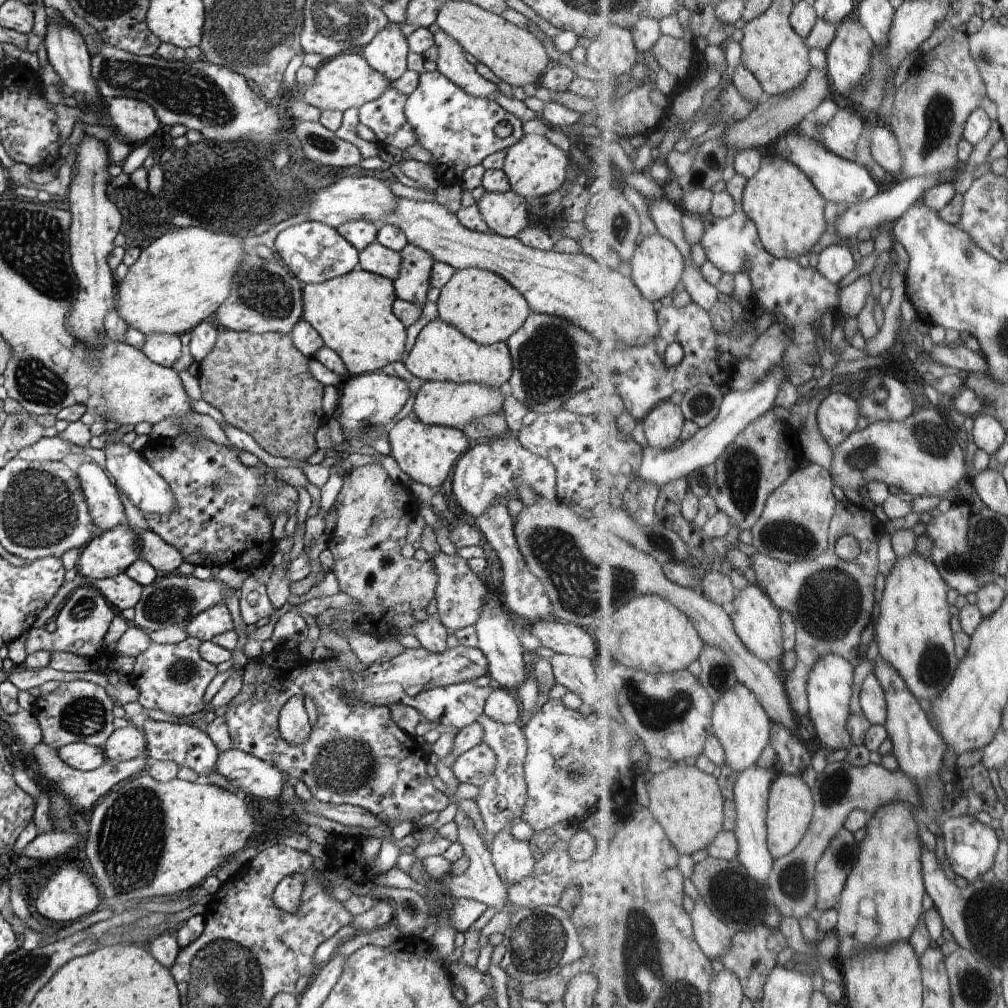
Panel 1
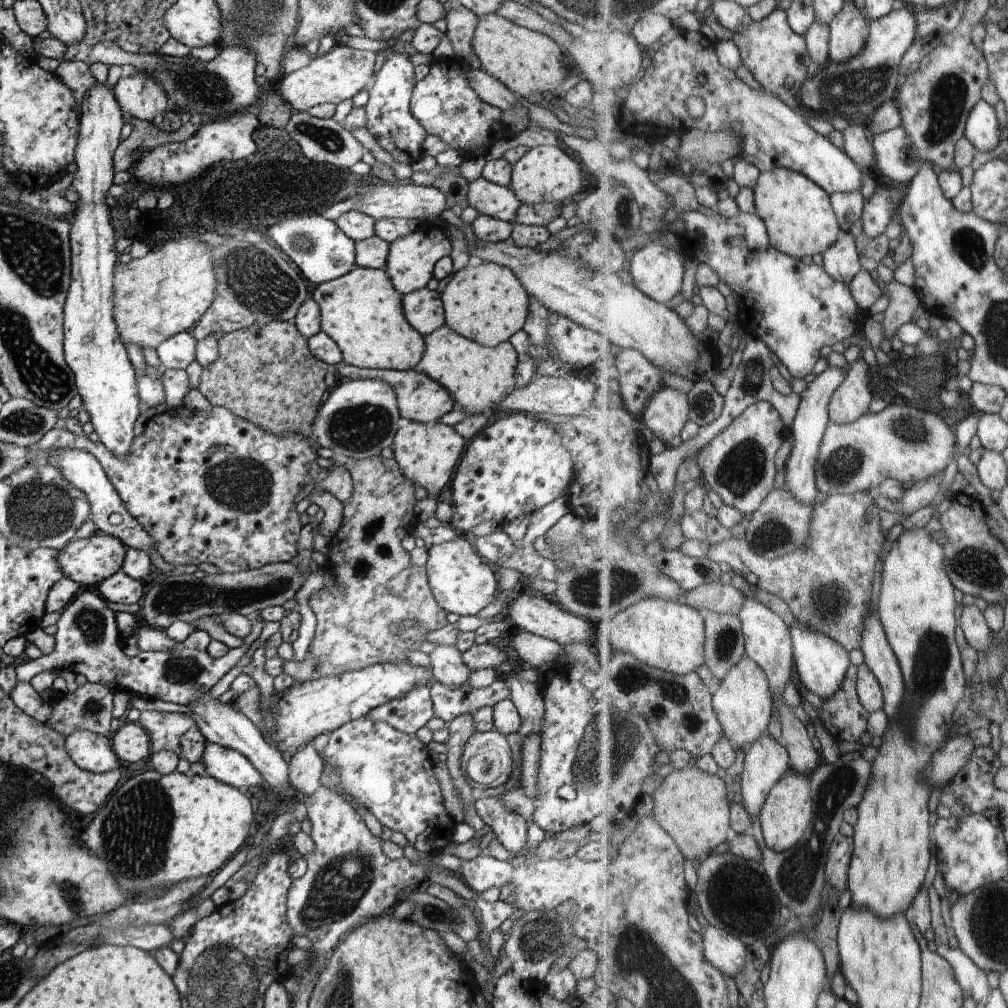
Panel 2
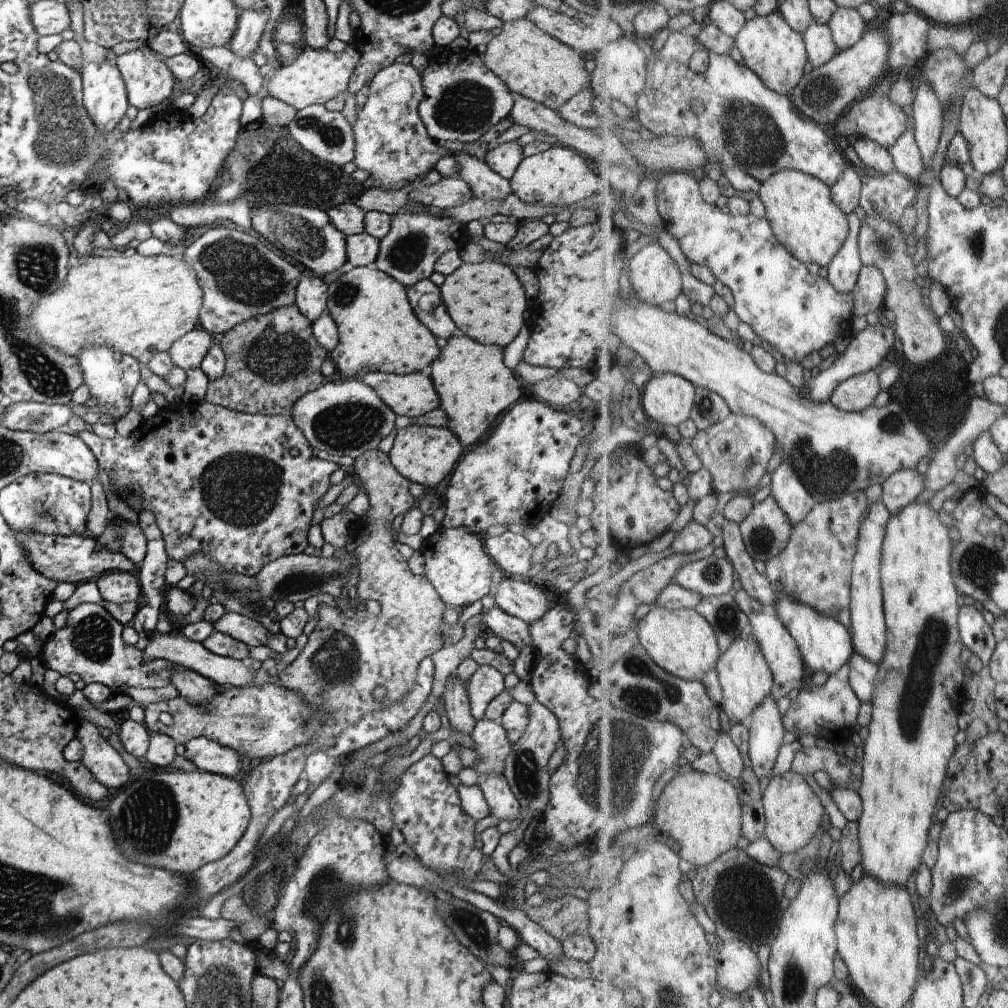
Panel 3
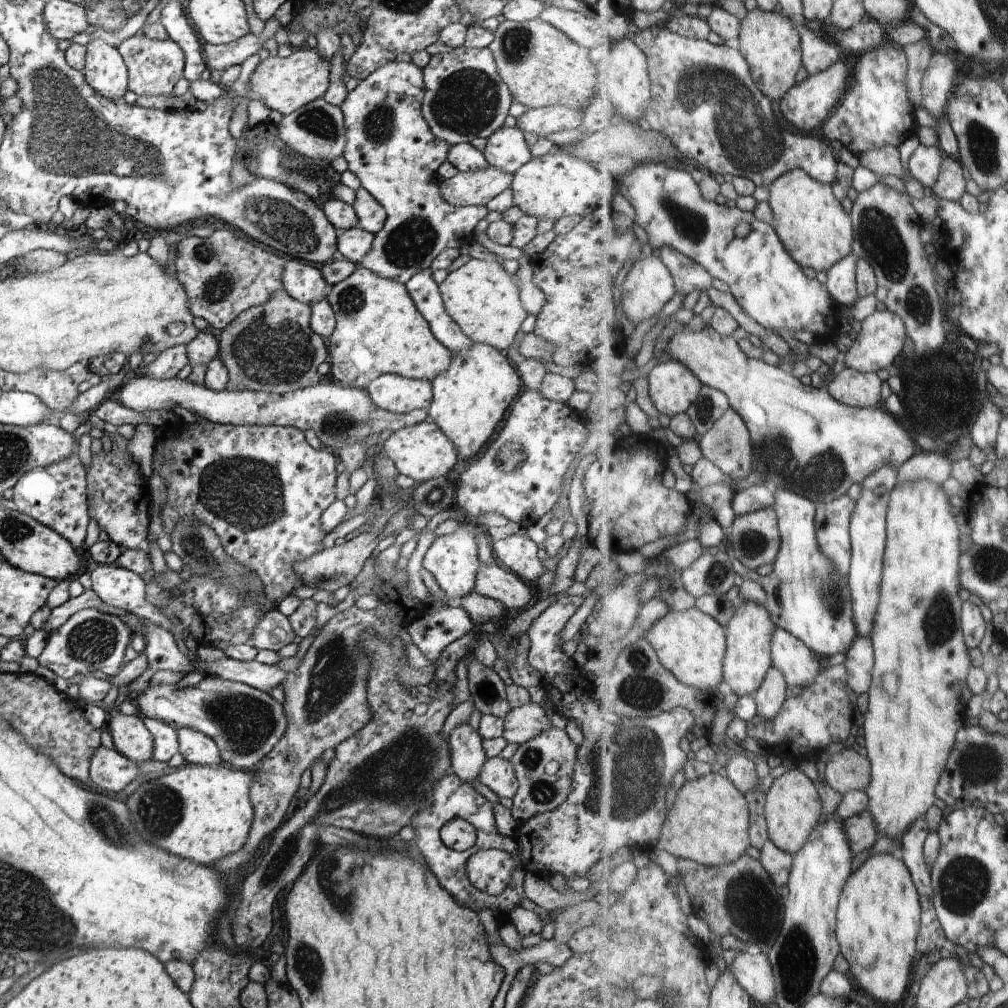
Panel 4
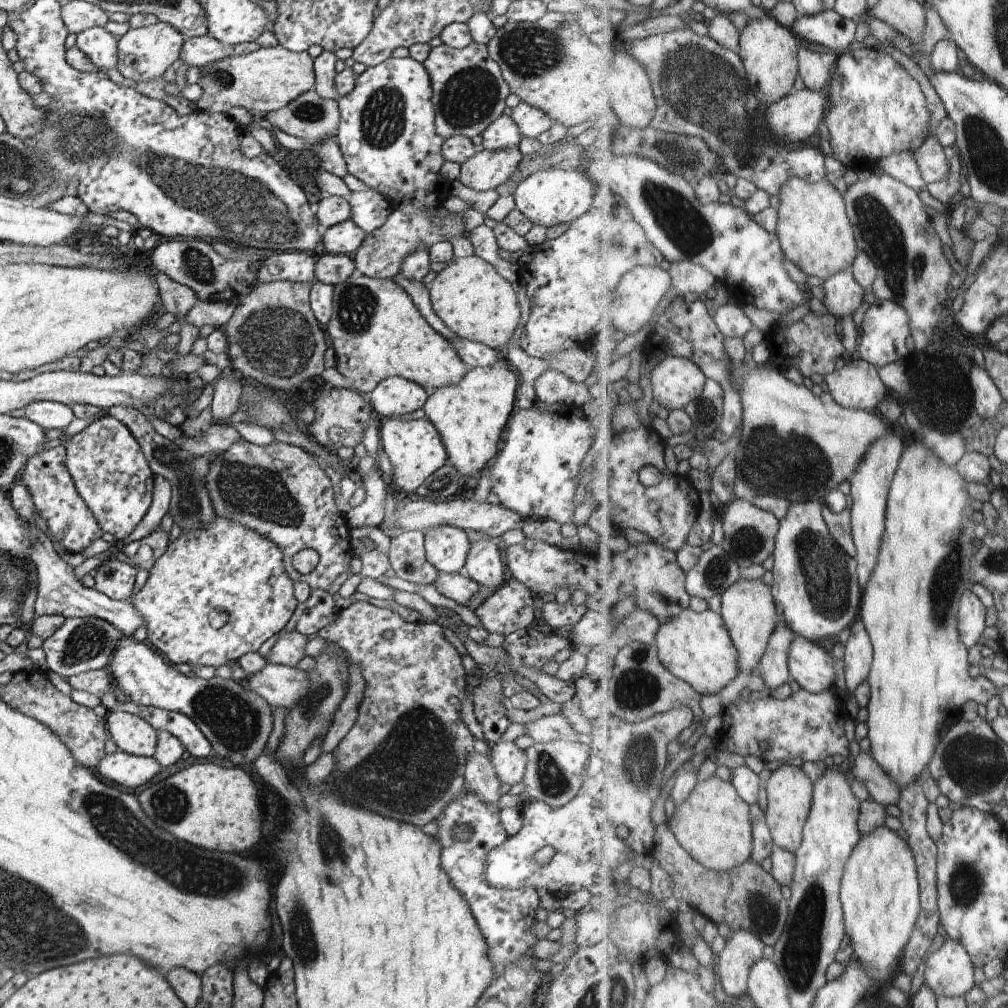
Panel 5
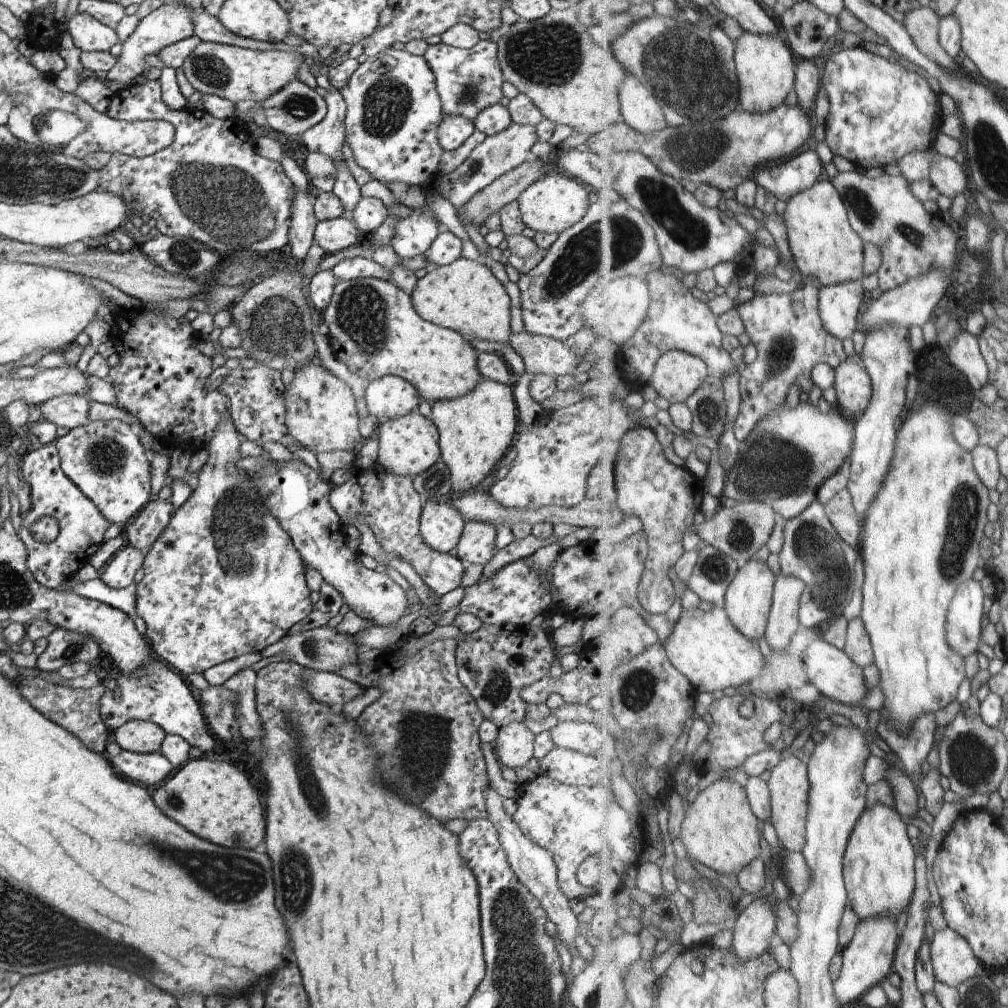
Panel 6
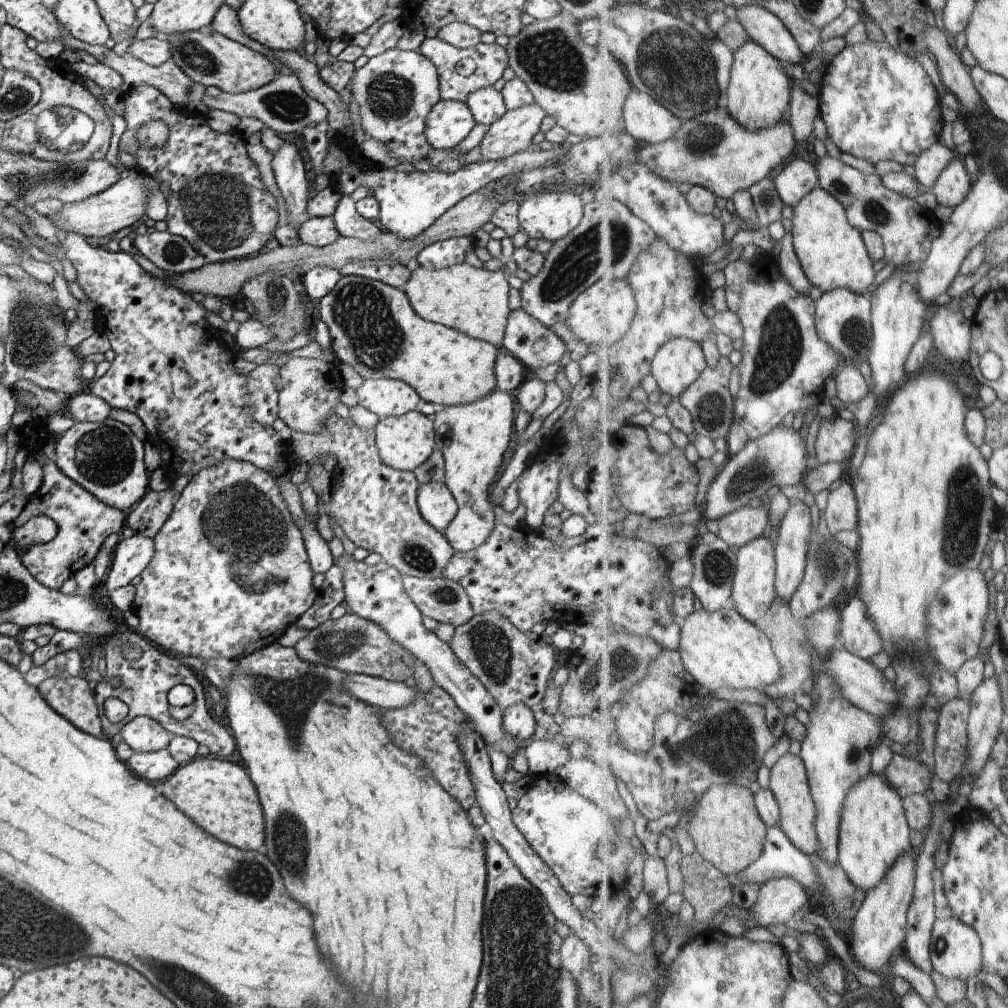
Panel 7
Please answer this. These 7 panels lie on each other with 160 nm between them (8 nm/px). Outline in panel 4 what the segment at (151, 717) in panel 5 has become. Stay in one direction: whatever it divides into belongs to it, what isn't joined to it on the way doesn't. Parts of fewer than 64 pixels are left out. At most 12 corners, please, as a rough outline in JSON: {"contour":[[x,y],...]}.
{"contour":[[177,730],[185,763],[218,765],[218,747],[205,734]]}

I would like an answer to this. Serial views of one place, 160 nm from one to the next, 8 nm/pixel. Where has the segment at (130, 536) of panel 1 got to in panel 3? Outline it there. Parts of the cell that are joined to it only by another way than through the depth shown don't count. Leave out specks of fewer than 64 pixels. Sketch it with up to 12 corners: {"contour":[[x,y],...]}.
{"contour":[[15,531],[26,560],[57,583],[136,573],[88,534]]}

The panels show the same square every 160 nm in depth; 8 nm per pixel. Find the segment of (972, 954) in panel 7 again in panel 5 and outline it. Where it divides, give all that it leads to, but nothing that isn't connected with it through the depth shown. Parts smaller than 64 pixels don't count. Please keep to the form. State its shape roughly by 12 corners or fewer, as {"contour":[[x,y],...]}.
{"contour":[[956,938],[929,958],[925,971],[939,996],[976,986],[974,958]]}

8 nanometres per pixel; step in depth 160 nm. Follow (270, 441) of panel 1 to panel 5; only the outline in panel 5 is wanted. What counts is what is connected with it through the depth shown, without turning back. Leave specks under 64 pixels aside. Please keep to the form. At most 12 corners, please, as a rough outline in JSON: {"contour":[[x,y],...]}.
{"contour":[[260,283],[221,329],[230,368],[290,396],[328,346],[311,286]]}

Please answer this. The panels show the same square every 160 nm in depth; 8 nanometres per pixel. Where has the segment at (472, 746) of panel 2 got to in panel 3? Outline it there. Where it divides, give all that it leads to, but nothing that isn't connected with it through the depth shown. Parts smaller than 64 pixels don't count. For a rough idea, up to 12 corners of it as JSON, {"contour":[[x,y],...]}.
{"contour":[[482,717],[471,738],[476,769],[503,774],[511,742],[500,722]]}

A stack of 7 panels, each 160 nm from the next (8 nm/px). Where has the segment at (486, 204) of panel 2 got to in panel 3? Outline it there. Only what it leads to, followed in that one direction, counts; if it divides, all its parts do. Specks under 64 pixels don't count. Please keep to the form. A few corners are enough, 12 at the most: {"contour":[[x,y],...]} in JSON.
{"contour":[[471,153],[455,156],[475,194],[494,200],[512,193],[508,179]]}

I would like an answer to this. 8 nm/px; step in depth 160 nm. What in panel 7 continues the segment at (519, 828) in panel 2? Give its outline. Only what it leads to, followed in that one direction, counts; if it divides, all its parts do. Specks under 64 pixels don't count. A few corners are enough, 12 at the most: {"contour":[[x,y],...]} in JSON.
{"contour":[[525,702],[505,708],[503,725],[526,745],[536,721]]}

